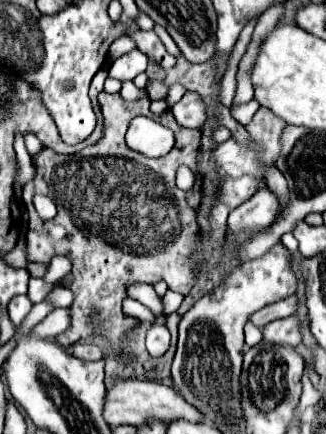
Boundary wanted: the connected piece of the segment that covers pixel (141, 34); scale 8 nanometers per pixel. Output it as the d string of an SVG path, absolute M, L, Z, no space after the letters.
M137 31L137 35L129 35L129 37L135 39L139 51L143 51L149 59L155 59L159 65L163 65L167 69L175 65L175 57L165 51L165 47L159 41L159 37L155 35L155 31Z

